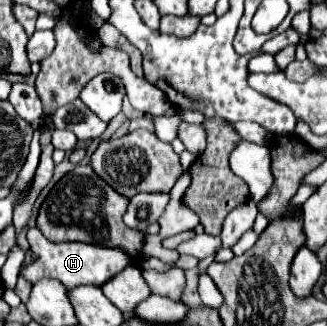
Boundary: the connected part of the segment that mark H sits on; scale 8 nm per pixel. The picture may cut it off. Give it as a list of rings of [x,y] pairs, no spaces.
[[[31,227],[27,231],[27,241],[31,245],[31,251],[37,255],[37,261],[27,265],[21,271],[27,281],[37,281],[37,277],[51,277],[61,281],[67,289],[73,289],[79,285],[101,287],[119,271],[123,271],[127,265],[135,265],[135,261],[129,259],[121,249],[103,249],[103,247],[85,245],[85,243],[51,243],[43,237],[43,233],[39,233],[37,227]]]

